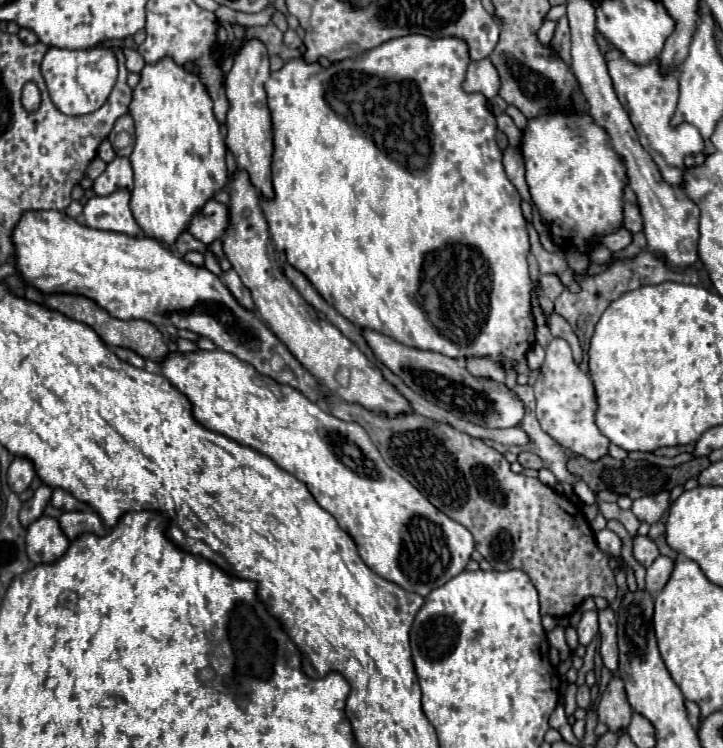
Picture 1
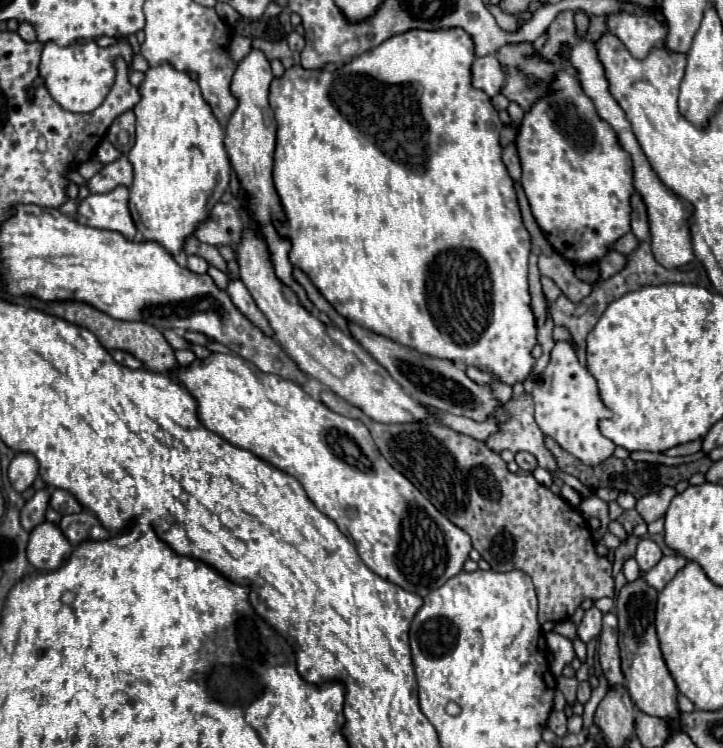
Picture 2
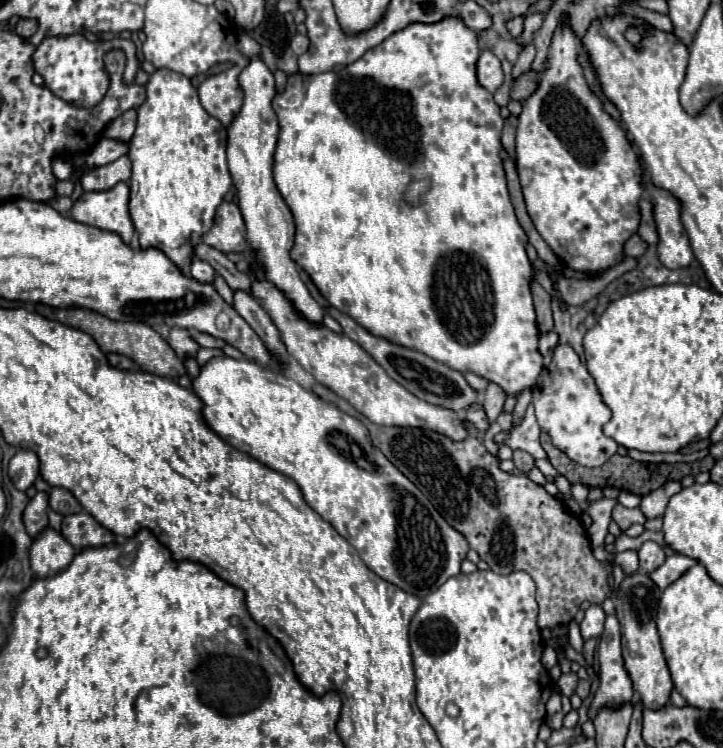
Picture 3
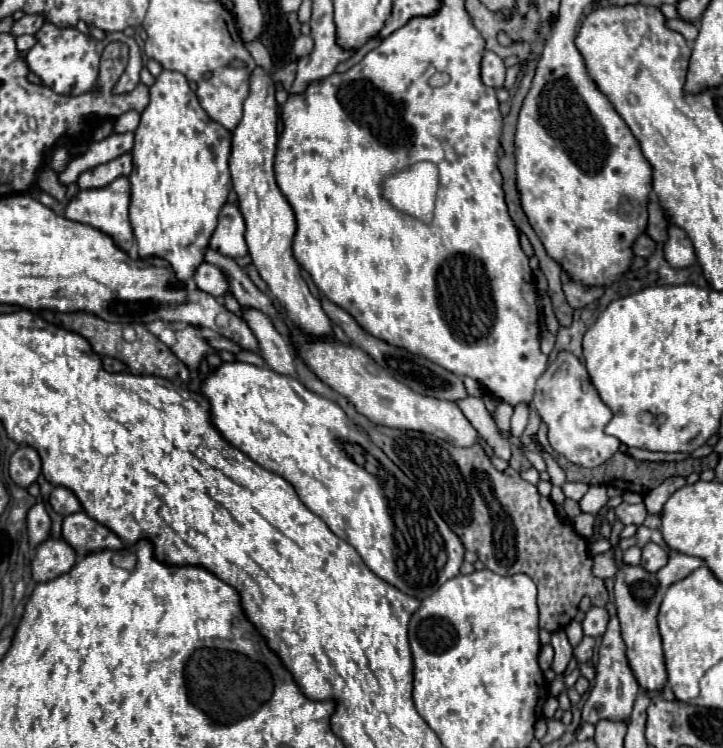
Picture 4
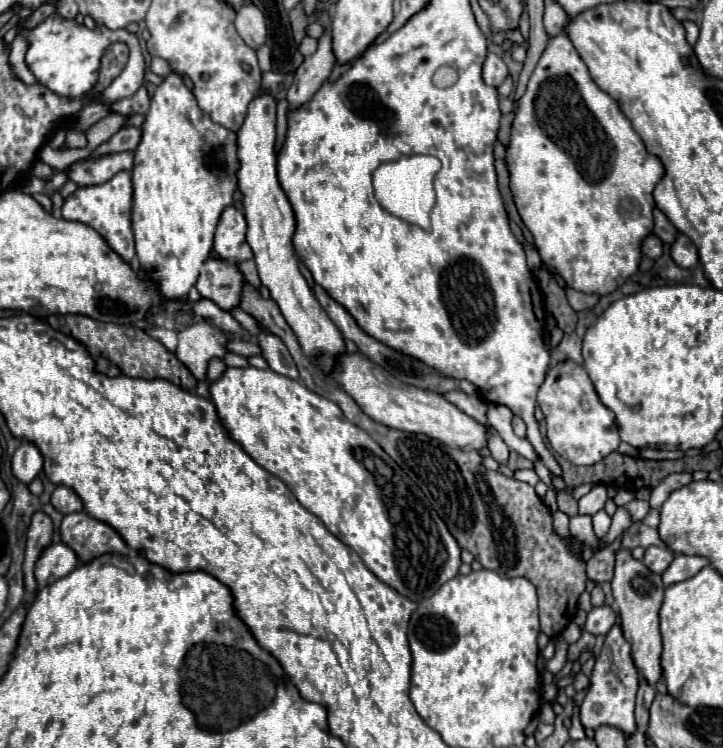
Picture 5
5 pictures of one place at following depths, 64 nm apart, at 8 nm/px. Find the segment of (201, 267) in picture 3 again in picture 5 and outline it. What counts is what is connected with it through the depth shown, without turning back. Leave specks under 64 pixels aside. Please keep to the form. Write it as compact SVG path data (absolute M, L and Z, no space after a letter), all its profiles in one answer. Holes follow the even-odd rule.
M208 258L200 268L196 290L202 298L212 300L224 312L232 312L240 306L244 284L246 278L236 262L224 258Z

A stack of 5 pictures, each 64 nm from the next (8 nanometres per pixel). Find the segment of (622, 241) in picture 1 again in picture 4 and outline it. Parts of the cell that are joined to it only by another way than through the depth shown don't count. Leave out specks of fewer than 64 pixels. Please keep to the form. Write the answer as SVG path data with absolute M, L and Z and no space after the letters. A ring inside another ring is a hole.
M642 234L634 244L634 254L642 256L642 258L648 258L648 256L654 254L654 248L656 248L656 242L648 234Z

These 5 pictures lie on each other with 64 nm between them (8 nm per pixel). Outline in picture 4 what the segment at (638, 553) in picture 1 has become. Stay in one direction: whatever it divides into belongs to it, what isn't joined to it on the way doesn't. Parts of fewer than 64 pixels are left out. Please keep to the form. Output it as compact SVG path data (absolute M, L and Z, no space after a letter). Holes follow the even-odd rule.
M646 544L644 548L642 548L642 566L648 570L648 572L652 572L652 574L656 574L666 562L668 562L668 558L670 558L670 554L664 550L664 548L660 548L658 544Z

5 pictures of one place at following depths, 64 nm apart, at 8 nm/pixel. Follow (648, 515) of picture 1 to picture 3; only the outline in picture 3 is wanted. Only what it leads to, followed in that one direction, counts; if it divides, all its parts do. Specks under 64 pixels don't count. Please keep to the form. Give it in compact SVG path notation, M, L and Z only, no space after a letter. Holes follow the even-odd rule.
M666 482L664 486L660 486L658 490L650 492L648 496L642 498L642 504L640 504L640 510L644 512L646 518L658 518L664 514L670 498L682 490L682 484L680 482Z

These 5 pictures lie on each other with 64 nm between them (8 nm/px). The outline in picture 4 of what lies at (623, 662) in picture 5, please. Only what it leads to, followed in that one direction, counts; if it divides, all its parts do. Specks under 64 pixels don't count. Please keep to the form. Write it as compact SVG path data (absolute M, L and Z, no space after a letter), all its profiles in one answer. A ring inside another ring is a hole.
M617 616L610 617L608 630L602 638L602 646L600 646L600 658L598 658L598 666L596 666L596 684L590 690L590 696L582 708L582 720L596 724L598 720L614 720L614 722L630 722L630 712L634 706L634 700L638 696L638 682L634 672L628 666L628 658L626 658L626 644L620 636L620 624L618 624Z

